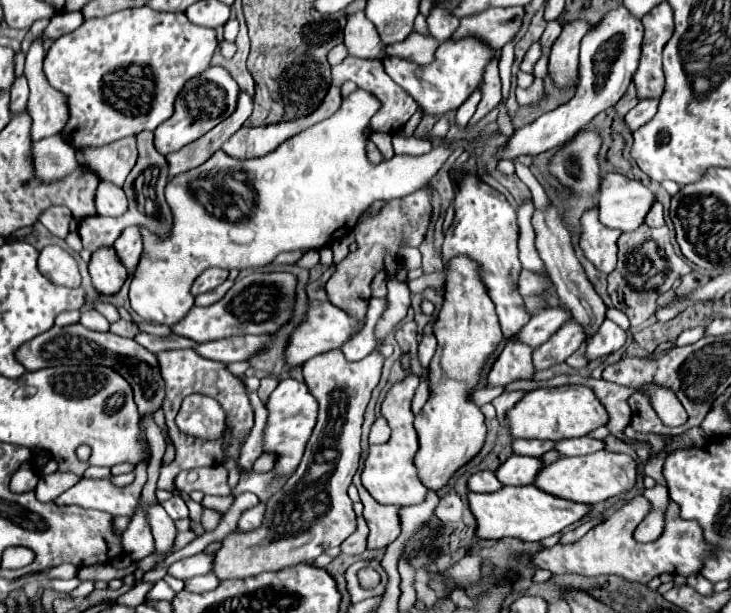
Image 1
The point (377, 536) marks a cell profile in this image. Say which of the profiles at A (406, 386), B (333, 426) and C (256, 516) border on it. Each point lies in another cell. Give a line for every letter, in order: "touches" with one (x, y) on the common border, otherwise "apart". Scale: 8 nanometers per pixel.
A: touches (368, 490)
B: touches (358, 467)
C: apart

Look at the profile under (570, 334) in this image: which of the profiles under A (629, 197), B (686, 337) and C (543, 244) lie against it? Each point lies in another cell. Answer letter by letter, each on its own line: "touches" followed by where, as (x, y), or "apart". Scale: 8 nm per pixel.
A: apart
B: apart
C: touches (583, 324)

